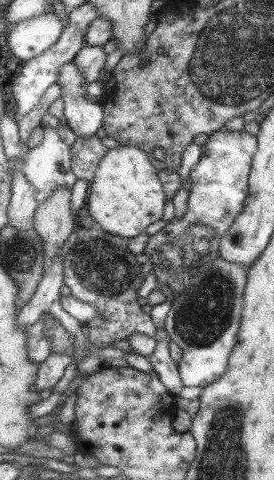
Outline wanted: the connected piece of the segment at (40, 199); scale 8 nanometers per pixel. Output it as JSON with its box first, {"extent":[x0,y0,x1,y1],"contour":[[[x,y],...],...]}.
{"extent":[22,124,76,205],"contour":[[[42,124],[42,140],[24,155],[22,175],[34,188],[34,201],[42,205],[55,189],[71,189],[76,182],[70,172],[70,150],[54,127]]]}

